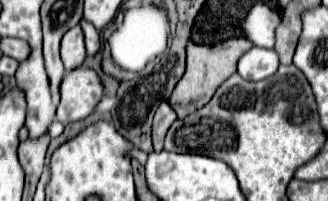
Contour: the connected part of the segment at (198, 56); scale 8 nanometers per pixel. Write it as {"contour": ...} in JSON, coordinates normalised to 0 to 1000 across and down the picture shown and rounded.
{"contour":[[[732,184],[732,194],[695,194],[695,204],[646,224],[646,234],[579,214],[573,224],[567,363],[543,403],[530,463],[512,493],[518,522],[530,532],[530,552],[543,562],[543,582],[561,592],[585,552],[604,552],[604,532],[622,532],[646,493],[646,473],[659,463],[659,433],[671,433],[671,413],[683,413],[707,363],[720,363],[720,313],[726,313],[732,274],[744,274],[768,234],[774,234],[774,214],[756,204],[756,194],[744,194],[744,184]]]}

